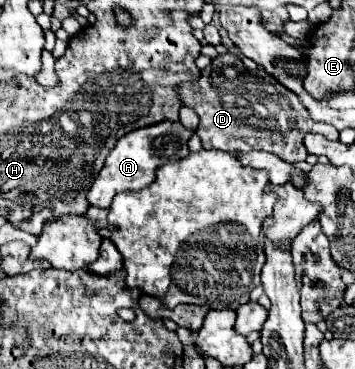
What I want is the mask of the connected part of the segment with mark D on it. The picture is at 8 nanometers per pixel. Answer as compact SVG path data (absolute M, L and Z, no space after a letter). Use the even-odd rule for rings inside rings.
M228 53L228 77L222 73L216 73L212 67L204 69L200 73L198 79L194 81L186 81L178 85L178 99L184 107L190 107L198 113L200 117L200 125L196 129L202 147L204 149L220 149L220 151L230 151L230 153L240 153L240 151L270 151L274 155L278 155L280 159L288 161L288 163L296 163L296 161L304 161L308 151L302 143L306 133L322 133L328 139L336 139L338 131L332 125L326 123L316 123L308 113L306 107L302 105L302 101L298 99L298 95L286 87L282 87L282 83L274 81L266 71L262 71L260 67L250 69L244 65L244 61L236 55Z

